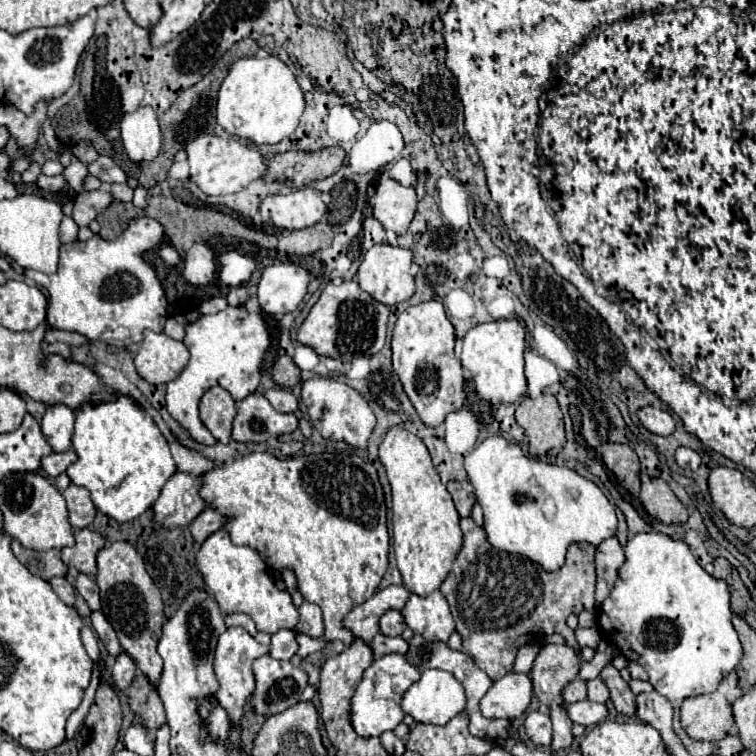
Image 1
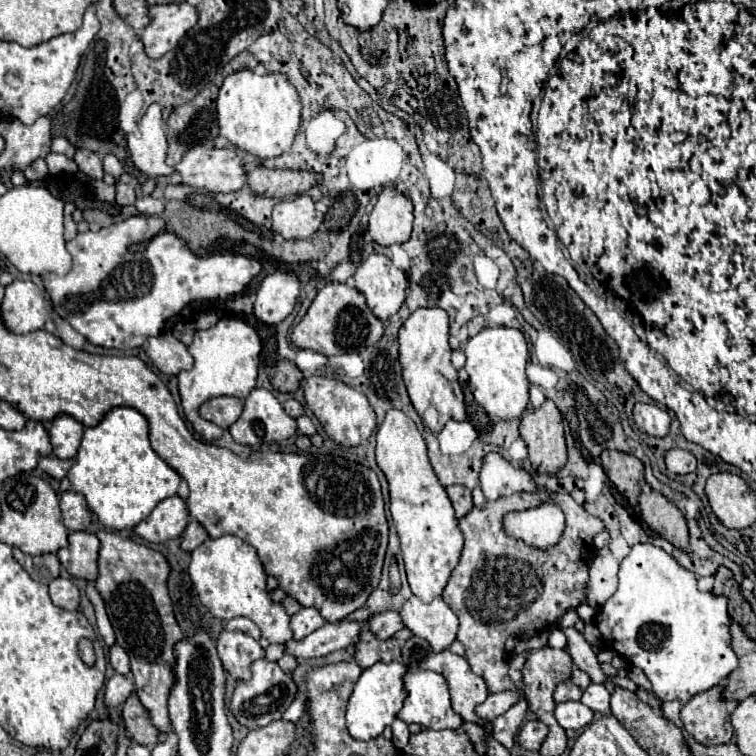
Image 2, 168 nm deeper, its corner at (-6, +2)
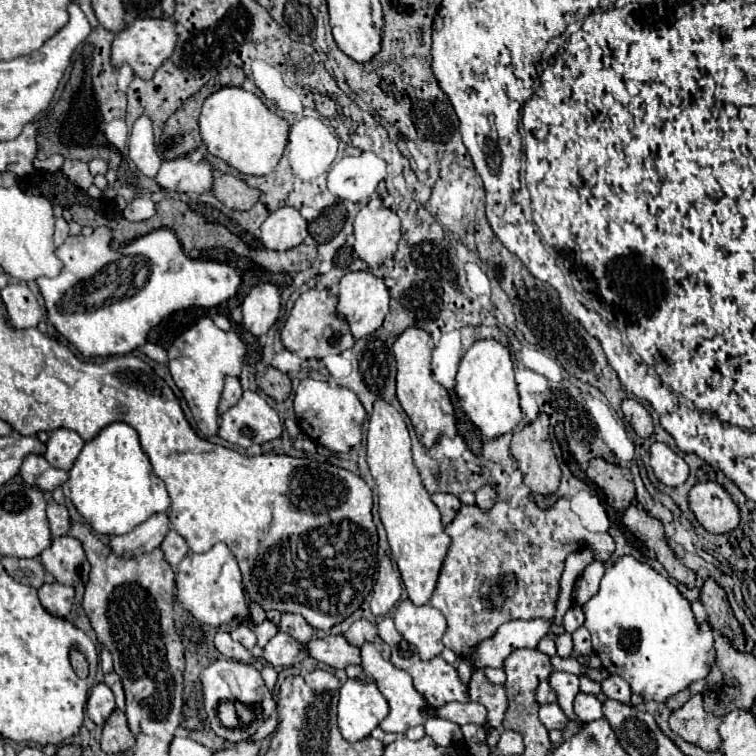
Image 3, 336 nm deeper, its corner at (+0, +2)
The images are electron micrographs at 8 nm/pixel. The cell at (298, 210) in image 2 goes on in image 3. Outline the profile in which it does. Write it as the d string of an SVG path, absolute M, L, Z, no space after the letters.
M283 206L267 216L261 226L261 240L265 248L287 250L307 238L309 222L293 206Z

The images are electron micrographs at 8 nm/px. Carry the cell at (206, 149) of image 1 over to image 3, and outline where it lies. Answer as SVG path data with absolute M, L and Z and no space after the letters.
M181 156L175 160L165 160L155 180L167 190L203 194L213 190L213 166L207 160L193 162L189 156Z

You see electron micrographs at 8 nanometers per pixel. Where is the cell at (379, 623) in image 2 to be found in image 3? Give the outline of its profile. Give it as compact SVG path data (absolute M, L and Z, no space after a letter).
M357 620L349 628L349 632L345 634L345 638L353 646L359 646L361 648L365 642L375 642L375 638L377 638L377 626L373 622L369 622L369 620Z

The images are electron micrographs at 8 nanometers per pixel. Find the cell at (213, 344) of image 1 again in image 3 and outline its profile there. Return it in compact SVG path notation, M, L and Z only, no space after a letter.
M201 318L181 336L177 336L175 342L169 346L169 372L177 388L183 392L183 398L201 434L205 436L217 434L217 418L213 416L217 416L217 404L223 392L225 376L241 374L245 354L247 354L247 348L241 336L233 328L229 332L217 328L211 318Z

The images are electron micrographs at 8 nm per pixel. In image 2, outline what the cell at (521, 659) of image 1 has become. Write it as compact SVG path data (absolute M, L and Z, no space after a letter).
M523 652L523 654L519 654L517 658L513 658L511 664L509 664L509 678L511 678L515 684L521 684L521 670L523 670L523 664L525 664L527 656L529 656L529 652Z

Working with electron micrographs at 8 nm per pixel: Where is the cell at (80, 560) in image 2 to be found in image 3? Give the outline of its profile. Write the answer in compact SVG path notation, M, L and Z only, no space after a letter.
M73 536L53 538L53 544L41 552L41 562L57 582L67 586L85 584L91 570L81 542Z

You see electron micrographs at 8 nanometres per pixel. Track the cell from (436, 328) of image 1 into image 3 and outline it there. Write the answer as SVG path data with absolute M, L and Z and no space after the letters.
M411 326L395 340L393 352L397 358L397 398L405 414L411 418L421 444L429 448L431 444L435 444L435 440L441 434L455 436L457 434L455 416L453 416L453 404L451 404L449 392L433 378L433 372L431 372L431 354L433 354L431 334L417 326Z

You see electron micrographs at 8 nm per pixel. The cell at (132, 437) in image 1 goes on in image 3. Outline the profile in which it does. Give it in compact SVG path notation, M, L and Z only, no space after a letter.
M111 422L93 440L85 442L69 480L63 484L65 496L75 504L77 512L91 524L97 534L127 534L151 514L165 512L171 498L165 482L155 476L147 454L141 450L137 430L127 422Z

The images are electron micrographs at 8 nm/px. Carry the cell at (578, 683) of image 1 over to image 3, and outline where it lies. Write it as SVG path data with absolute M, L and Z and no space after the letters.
M543 680L543 682L537 686L537 702L539 702L539 704L557 702L557 694L553 694L553 688L549 686L547 680Z

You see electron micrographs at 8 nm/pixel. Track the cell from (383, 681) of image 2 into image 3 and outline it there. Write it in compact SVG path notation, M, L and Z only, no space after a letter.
M349 678L339 690L339 728L347 742L367 738L389 714L389 704L373 678Z

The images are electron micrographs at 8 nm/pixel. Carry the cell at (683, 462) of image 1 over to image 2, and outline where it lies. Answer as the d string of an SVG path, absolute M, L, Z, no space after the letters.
M671 448L667 450L665 454L665 464L667 464L667 470L671 474L689 474L689 472L695 472L695 466L697 466L697 460L691 452L687 450L681 450L681 448Z

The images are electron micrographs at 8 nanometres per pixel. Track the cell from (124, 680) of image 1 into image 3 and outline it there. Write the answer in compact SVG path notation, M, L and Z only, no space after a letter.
M105 684L93 686L89 700L87 700L89 718L95 724L103 724L113 710L115 710L115 698L113 698L113 692L109 690L109 686L105 686Z

